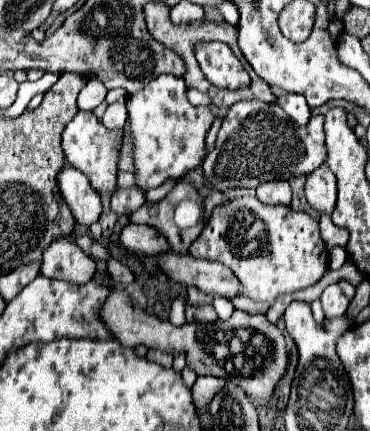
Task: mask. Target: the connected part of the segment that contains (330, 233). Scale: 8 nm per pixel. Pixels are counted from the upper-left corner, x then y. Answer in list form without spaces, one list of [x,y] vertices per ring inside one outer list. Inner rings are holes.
[[[321,215],[321,237],[325,241],[327,247],[335,247],[335,245],[347,245],[349,241],[349,231],[335,227],[329,215]]]

